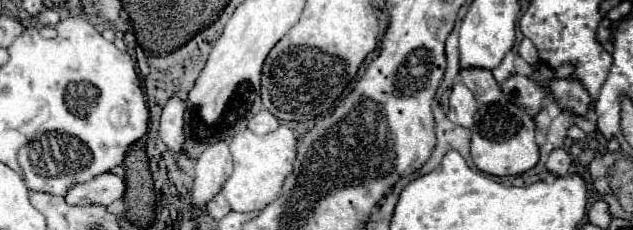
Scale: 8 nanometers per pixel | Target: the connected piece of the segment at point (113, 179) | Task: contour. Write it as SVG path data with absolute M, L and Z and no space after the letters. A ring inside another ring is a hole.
M101 174L91 182L75 184L65 194L65 202L71 206L89 206L89 204L109 206L111 202L123 198L123 192L125 192L125 182L121 176Z

